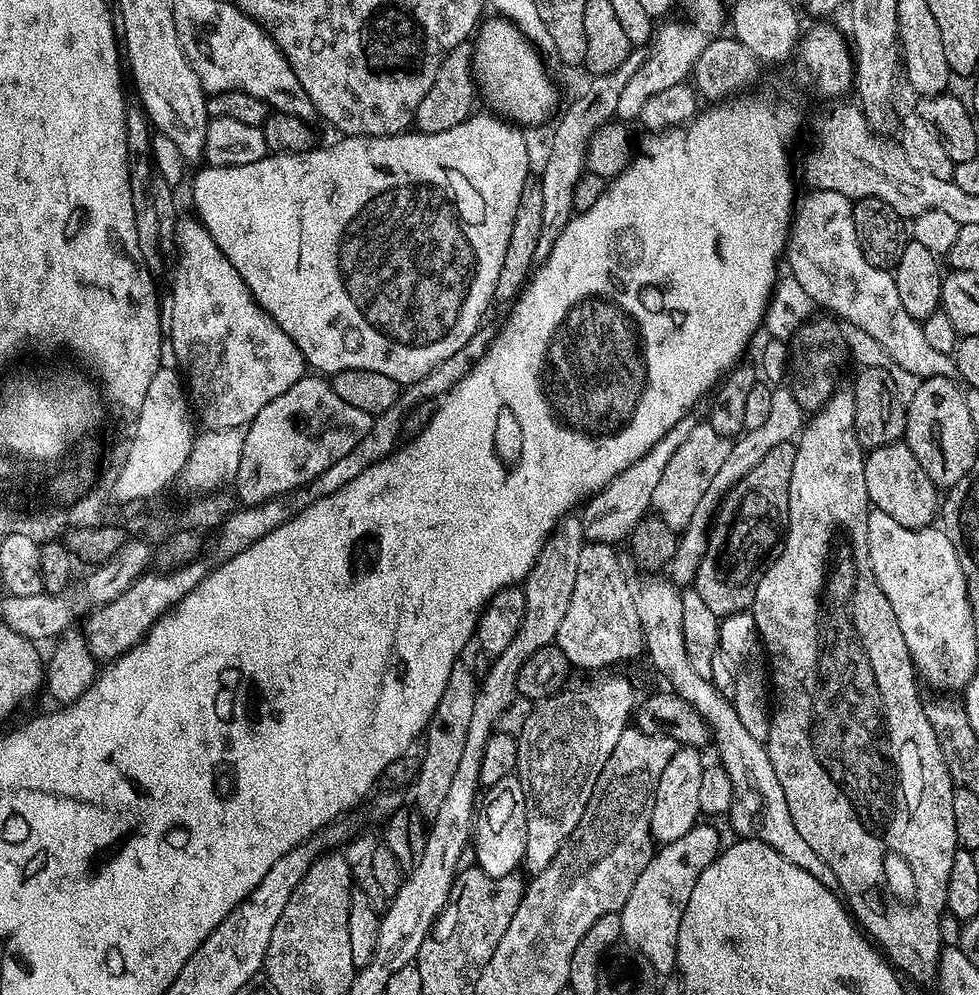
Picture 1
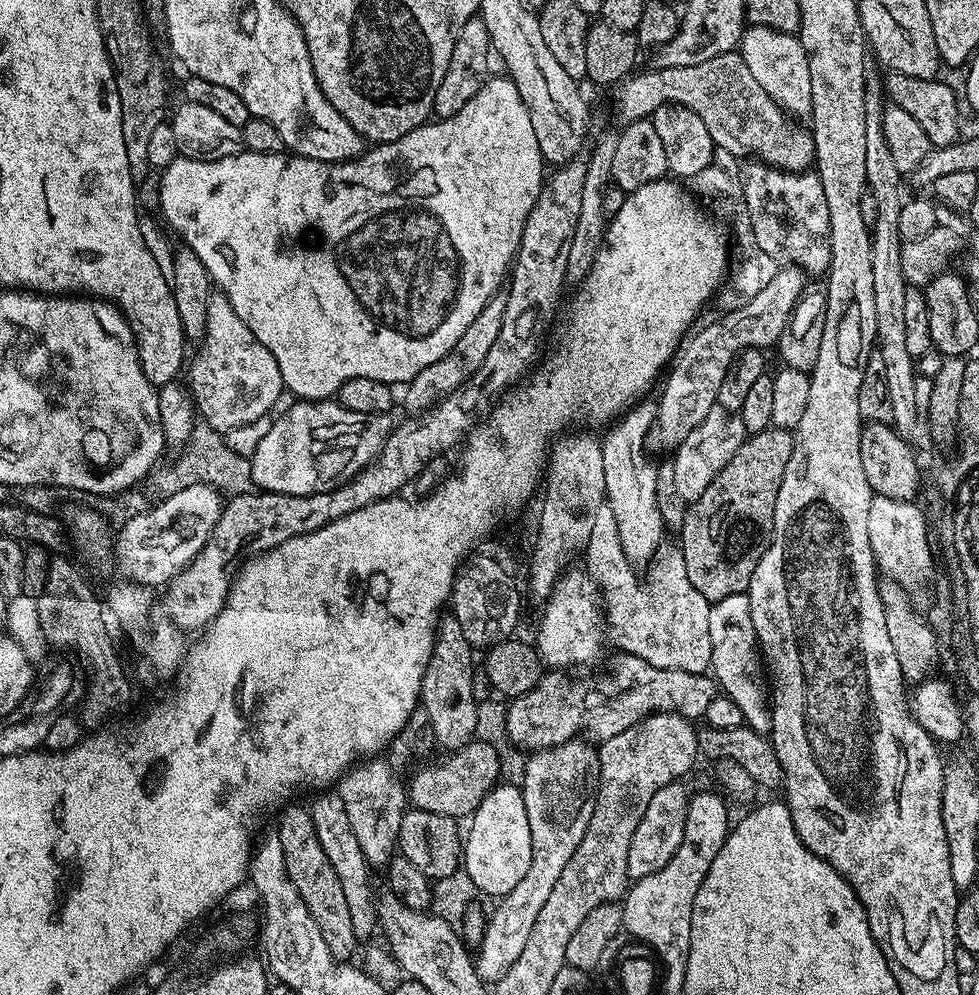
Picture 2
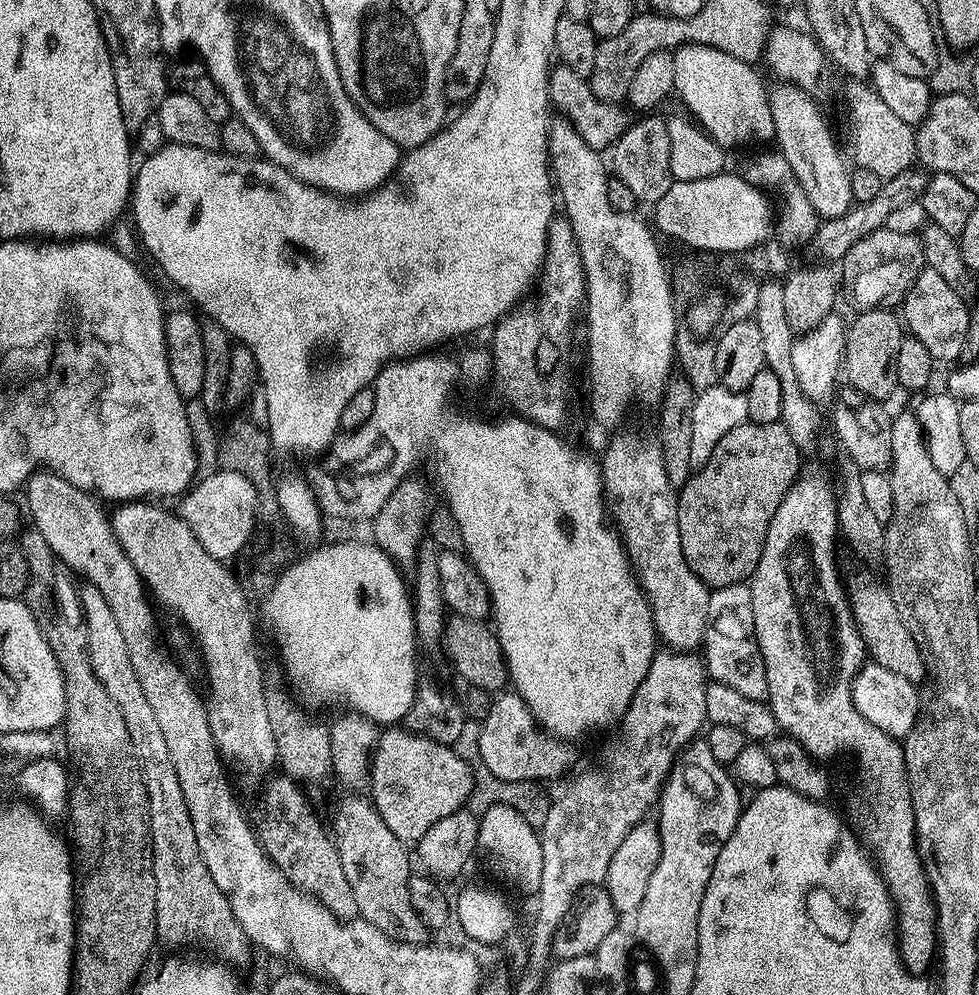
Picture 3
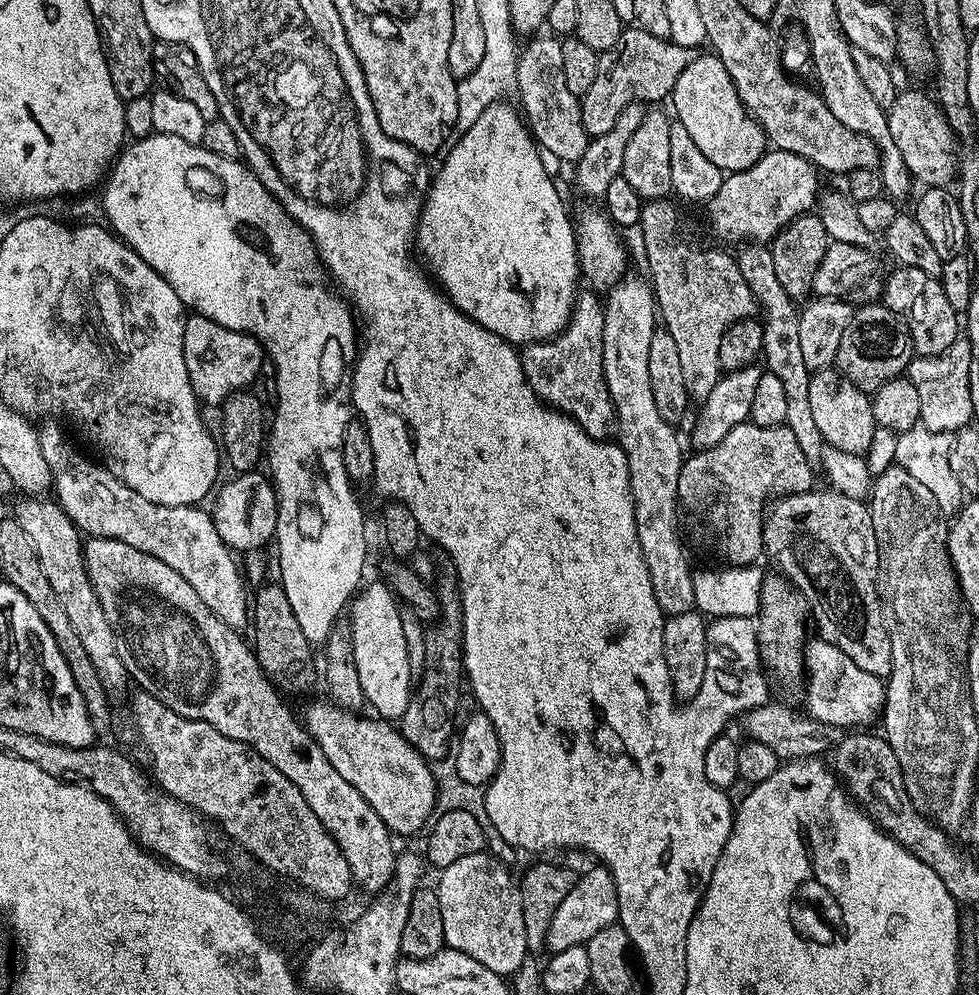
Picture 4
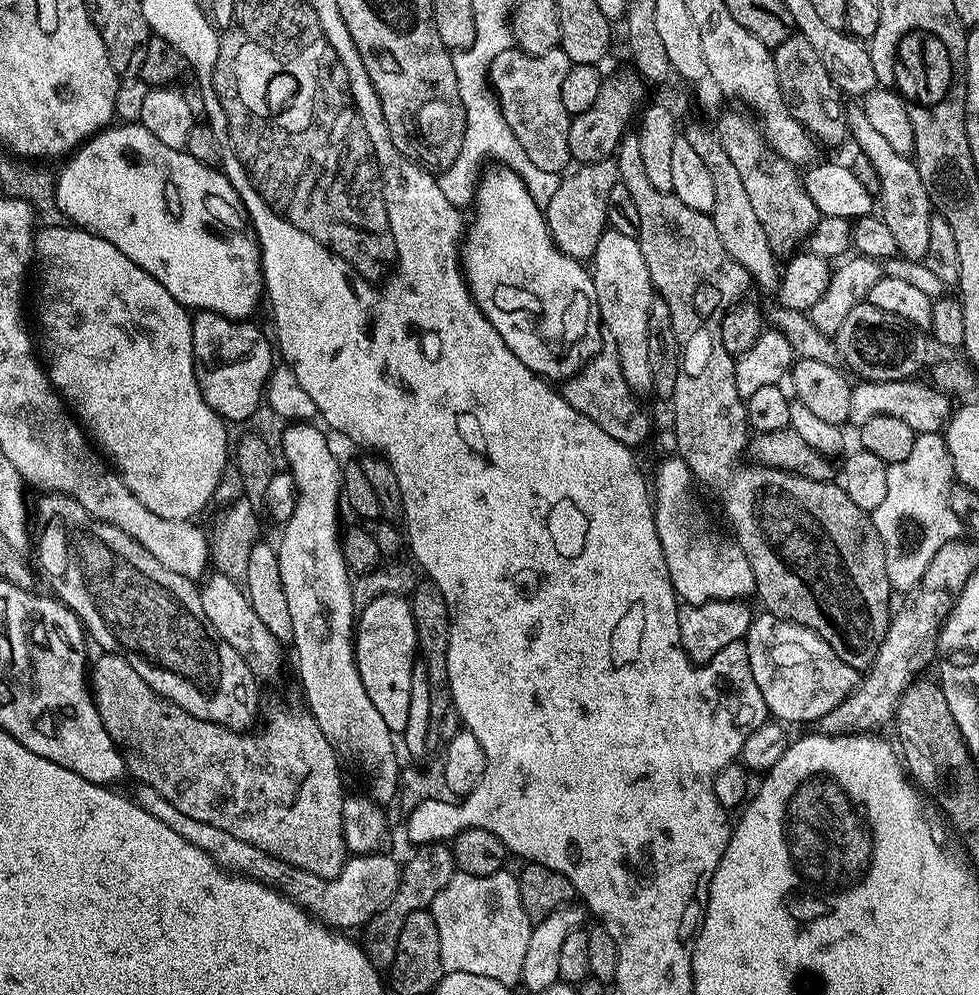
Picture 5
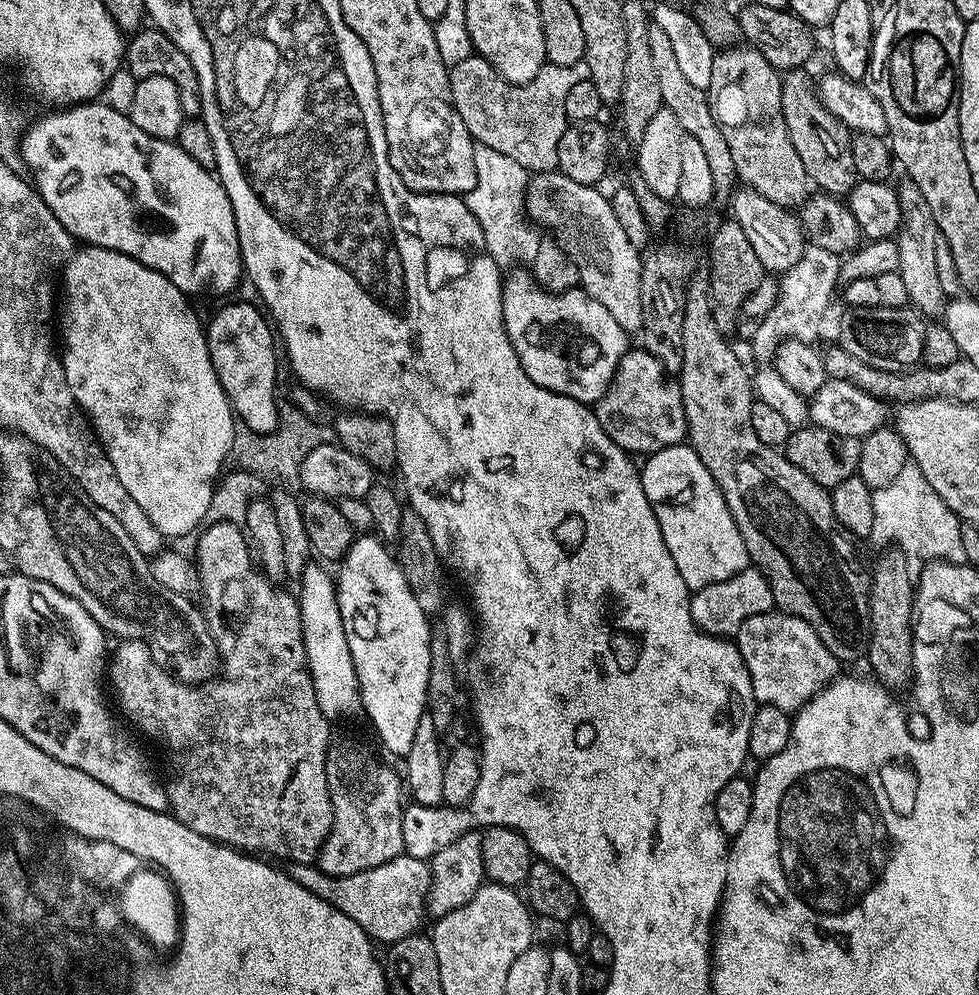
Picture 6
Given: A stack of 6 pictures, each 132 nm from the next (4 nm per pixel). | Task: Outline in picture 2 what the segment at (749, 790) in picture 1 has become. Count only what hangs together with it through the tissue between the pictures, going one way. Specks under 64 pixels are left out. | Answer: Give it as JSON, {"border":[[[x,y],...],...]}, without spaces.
{"border":[[[640,402],[628,408],[607,429],[609,432],[605,436],[603,434],[601,443],[603,473],[606,474],[604,492],[606,504],[614,510],[616,529],[624,552],[636,566],[651,564],[666,538],[664,537],[666,534],[664,520],[659,514],[658,502],[655,501],[655,478],[658,464],[656,460],[652,461],[648,457],[648,452],[644,449],[644,439],[647,441],[651,437],[656,422],[657,405],[648,403]]]}

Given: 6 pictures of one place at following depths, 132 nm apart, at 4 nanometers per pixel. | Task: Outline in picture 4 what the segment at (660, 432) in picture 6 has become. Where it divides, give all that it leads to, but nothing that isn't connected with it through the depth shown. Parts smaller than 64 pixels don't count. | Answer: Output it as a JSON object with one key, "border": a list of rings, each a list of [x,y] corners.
{"border":[[[587,291],[577,295],[568,325],[551,340],[527,345],[520,352],[520,361],[539,400],[571,416],[590,438],[608,440],[616,431],[616,411],[604,373],[604,306],[595,291]]]}

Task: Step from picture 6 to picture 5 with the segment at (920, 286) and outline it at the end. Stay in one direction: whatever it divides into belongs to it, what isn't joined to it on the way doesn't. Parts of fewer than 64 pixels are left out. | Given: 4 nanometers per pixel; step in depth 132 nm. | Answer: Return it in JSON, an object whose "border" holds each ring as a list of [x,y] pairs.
{"border":[[[849,107],[846,115],[850,140],[857,144],[858,152],[870,160],[881,180],[878,212],[886,226],[890,226],[890,234],[894,234],[897,253],[906,259],[923,261],[924,255],[928,252],[930,218],[934,215],[934,209],[926,194],[926,186],[922,186],[922,174],[918,174],[915,159],[893,150],[890,142],[886,142],[886,138],[878,134],[878,129],[870,126],[870,118],[866,118],[863,107]]]}

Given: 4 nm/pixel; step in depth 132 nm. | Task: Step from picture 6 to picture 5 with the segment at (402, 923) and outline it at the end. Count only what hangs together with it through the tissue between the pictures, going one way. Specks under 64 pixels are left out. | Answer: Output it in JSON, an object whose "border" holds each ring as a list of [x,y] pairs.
{"border":[[[143,786],[137,787],[137,789],[137,792],[134,793],[136,803],[150,814],[154,814],[154,818],[166,822],[166,826],[170,826],[170,830],[174,830],[174,834],[182,834],[182,838],[186,838],[186,842],[190,842],[194,846],[198,846],[198,850],[210,854],[214,858],[214,862],[221,868],[233,874],[248,876],[251,880],[257,880],[258,883],[265,884],[268,888],[275,888],[277,892],[289,896],[299,908],[306,909],[321,924],[326,924],[329,928],[337,930],[363,929],[368,921],[376,917],[390,902],[390,898],[400,885],[402,868],[399,863],[396,865],[396,860],[392,856],[356,854],[345,859],[342,870],[333,880],[318,878],[318,874],[310,874],[298,866],[290,866],[286,862],[282,862],[282,858],[274,858],[266,850],[258,850],[258,846],[250,846],[250,842],[242,842],[242,838],[234,838],[234,834],[226,834],[226,830],[218,830],[218,826],[210,826],[210,822],[198,822],[198,818],[190,818],[187,814],[182,814],[182,810],[174,810],[174,806],[170,806],[170,802],[166,802],[166,798],[162,798],[162,794],[158,794],[158,790]]]}

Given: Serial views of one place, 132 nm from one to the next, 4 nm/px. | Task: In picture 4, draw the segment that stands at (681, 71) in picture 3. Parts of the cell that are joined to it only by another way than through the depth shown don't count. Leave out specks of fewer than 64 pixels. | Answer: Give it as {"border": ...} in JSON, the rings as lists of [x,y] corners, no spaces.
{"border":[[[715,53],[698,54],[682,70],[672,91],[670,104],[674,106],[677,123],[689,131],[698,150],[726,174],[750,169],[768,150],[765,132],[746,110],[729,71]]]}

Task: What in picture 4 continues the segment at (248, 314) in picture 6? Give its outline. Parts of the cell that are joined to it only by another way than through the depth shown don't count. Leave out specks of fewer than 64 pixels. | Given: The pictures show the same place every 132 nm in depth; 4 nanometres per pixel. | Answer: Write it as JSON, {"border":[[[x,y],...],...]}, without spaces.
{"border":[[[195,314],[189,315],[184,322],[184,357],[190,386],[196,399],[204,406],[223,405],[234,393],[252,386],[260,367],[266,364],[264,350],[252,336],[218,326],[218,322]]]}

